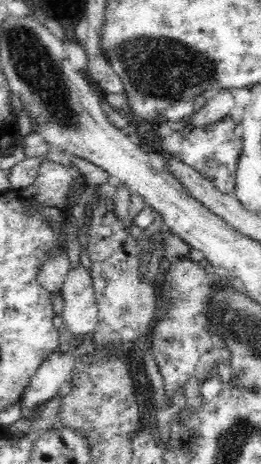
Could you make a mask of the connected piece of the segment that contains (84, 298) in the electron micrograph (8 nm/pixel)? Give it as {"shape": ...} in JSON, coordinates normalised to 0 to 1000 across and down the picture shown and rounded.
{"shape":[[[314,571],[268,580],[226,629],[245,647],[238,688],[249,711],[284,724],[326,724],[360,716],[379,664],[333,582]]]}

